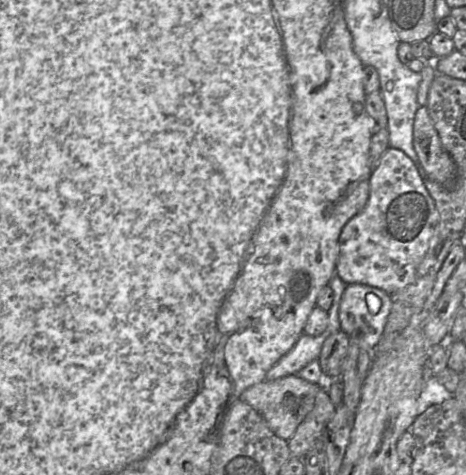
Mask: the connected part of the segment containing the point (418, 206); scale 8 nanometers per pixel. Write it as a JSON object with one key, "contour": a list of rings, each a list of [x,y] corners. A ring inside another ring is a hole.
{"contour":[[[389,147],[371,173],[365,208],[351,218],[340,233],[335,273],[347,285],[364,284],[393,295],[415,279],[438,227],[439,213],[415,164],[403,151]]]}

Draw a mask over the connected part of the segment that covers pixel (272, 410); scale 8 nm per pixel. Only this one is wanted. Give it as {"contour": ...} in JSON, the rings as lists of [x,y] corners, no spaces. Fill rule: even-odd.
{"contour":[[[289,375],[273,381],[264,380],[257,383],[247,388],[240,395],[239,400],[249,404],[261,414],[275,435],[288,441],[313,409],[315,398],[322,388],[321,385],[308,382],[298,375]]]}

